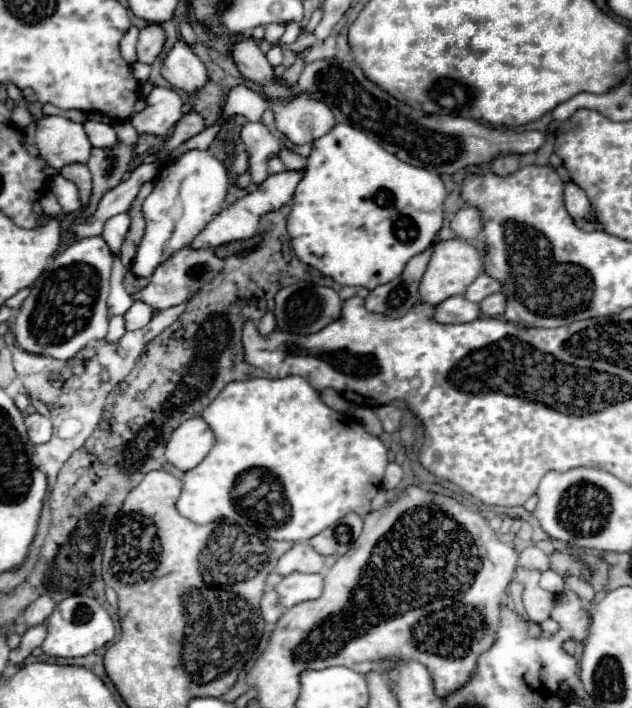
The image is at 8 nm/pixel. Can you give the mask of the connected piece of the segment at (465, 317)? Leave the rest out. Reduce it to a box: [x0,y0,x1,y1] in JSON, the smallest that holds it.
[435,295,481,323]

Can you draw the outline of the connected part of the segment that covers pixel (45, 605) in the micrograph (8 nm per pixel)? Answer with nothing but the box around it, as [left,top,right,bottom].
[23,595,57,627]

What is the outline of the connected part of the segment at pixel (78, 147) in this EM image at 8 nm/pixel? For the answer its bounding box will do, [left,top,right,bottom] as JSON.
[35,117,91,169]

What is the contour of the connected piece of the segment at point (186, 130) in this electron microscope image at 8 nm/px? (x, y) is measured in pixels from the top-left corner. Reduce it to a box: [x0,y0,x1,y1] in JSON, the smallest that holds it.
[157,111,207,159]

